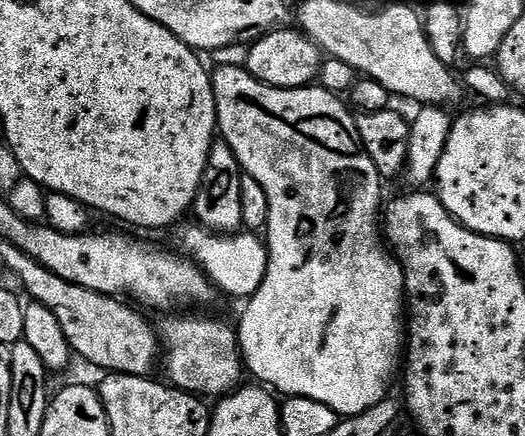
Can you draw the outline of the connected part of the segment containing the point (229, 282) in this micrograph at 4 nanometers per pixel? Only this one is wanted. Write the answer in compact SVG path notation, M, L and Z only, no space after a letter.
M201 226L193 227L184 234L183 251L192 255L194 262L225 295L253 296L267 272L267 249L263 239L255 233L221 234L209 232Z

